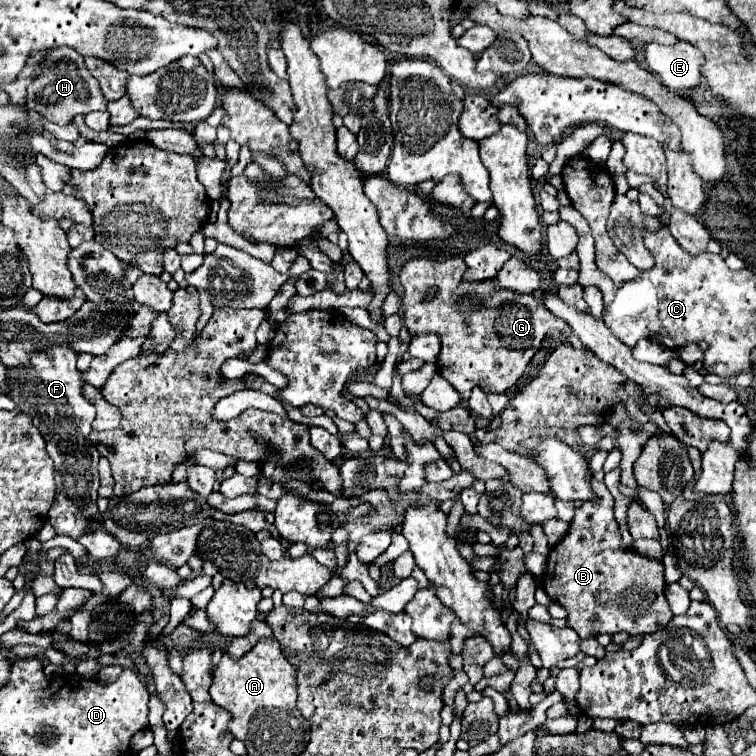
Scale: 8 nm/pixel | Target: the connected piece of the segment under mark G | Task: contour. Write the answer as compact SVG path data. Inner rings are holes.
M460 255L444 261L416 257L406 261L400 271L406 329L410 335L434 333L440 337L442 347L436 367L464 401L470 399L474 387L480 387L484 393L506 393L524 375L548 329L560 329L568 336L572 331L536 295L496 289L496 279L464 281L466 271L468 267ZM432 289L436 293L428 297L426 293Z

